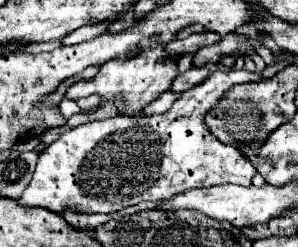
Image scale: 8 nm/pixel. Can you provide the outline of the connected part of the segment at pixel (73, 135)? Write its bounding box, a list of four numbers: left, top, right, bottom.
[19,69,261,213]

